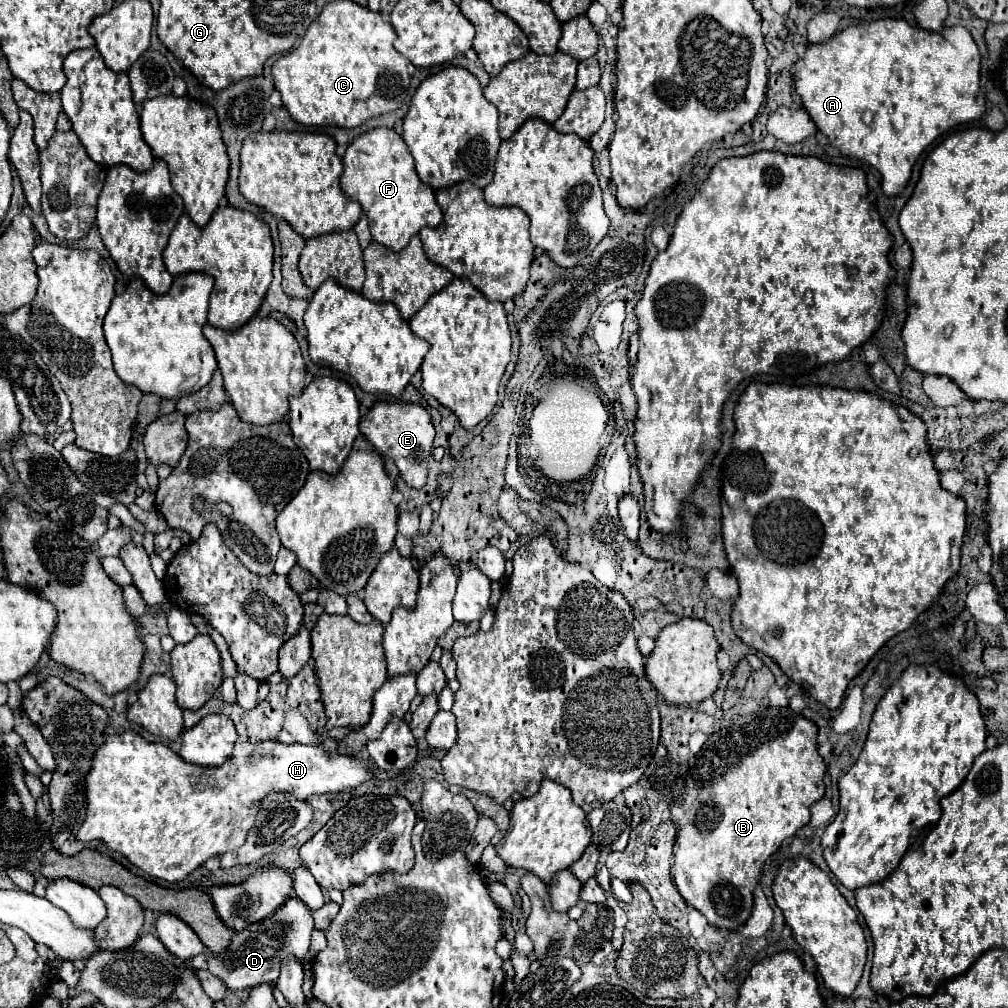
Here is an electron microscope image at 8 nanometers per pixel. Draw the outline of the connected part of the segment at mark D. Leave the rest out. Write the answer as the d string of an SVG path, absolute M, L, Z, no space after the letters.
M292 897L272 917L260 923L252 923L246 929L234 933L226 951L216 955L206 951L208 971L214 977L222 979L230 991L244 991L246 987L276 981L282 961L286 961L290 955L294 955L298 961L304 959L310 947L312 929L314 921L310 909L298 897Z

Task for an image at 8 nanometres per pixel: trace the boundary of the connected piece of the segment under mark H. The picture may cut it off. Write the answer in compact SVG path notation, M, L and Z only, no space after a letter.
M126 731L122 735L108 735L92 759L92 769L86 777L88 813L78 831L78 839L98 839L106 843L108 849L122 853L132 865L152 877L164 881L182 881L206 859L234 851L246 841L260 811L260 801L268 793L290 793L296 799L306 801L310 795L344 791L358 787L368 779L372 779L372 773L362 759L340 757L340 753L330 757L322 745L286 745L280 741L252 743L248 739L238 739L232 757L224 765L200 767L184 763L170 747L162 743L150 743L138 733Z

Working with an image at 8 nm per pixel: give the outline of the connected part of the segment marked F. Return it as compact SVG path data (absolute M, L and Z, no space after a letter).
M380 127L356 137L348 145L342 163L342 191L362 205L376 243L400 251L422 227L440 225L442 211L434 199L434 191L420 181L414 171L414 159L394 129Z

